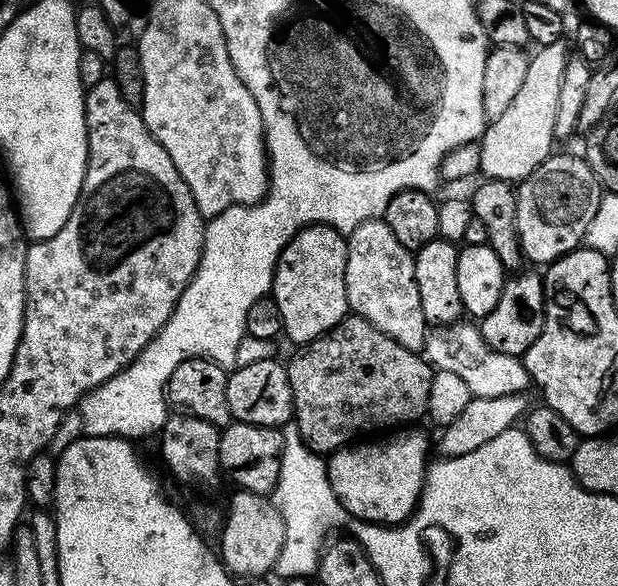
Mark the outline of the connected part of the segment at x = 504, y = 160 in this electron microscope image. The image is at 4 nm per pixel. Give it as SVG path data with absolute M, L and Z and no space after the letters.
M557 41L546 45L535 52L537 55L533 54L529 58L526 79L522 81L522 87L518 89L510 105L506 105L506 109L502 109L502 113L487 124L489 127L485 131L483 128L478 139L480 149L478 171L484 179L501 179L515 184L530 173L534 173L536 166L553 154L558 89L568 60L562 44L563 42Z

